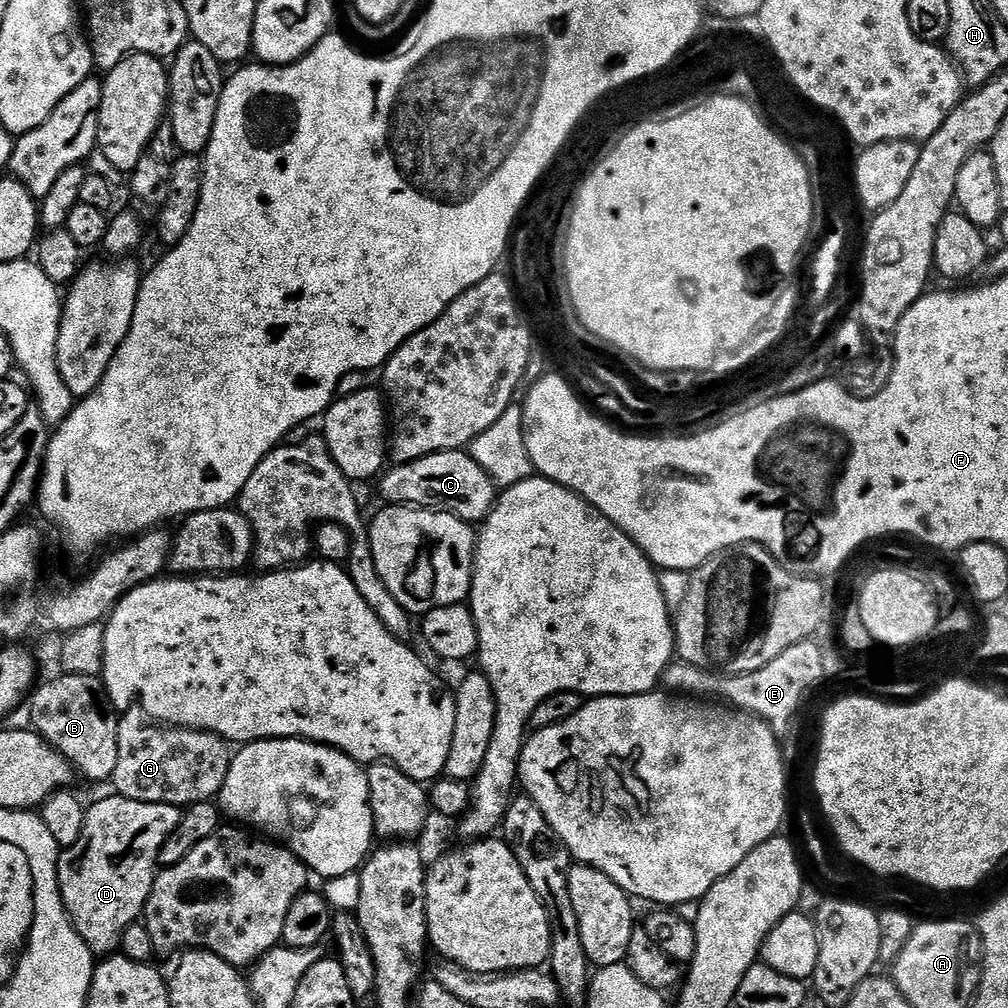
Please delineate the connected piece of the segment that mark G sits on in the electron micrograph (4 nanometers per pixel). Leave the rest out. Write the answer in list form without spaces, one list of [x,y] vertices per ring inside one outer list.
[[[136,710],[125,711],[119,717],[116,733],[118,766],[114,766],[111,783],[116,784],[115,791],[119,795],[138,802],[177,806],[203,804],[219,797],[234,755],[229,741],[221,736],[193,728],[149,726],[145,717]]]

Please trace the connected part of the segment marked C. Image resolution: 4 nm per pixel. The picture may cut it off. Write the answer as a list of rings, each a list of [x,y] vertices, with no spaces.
[[[464,450],[435,452],[414,462],[389,467],[378,483],[385,505],[431,508],[434,512],[449,512],[469,522],[483,522],[492,513],[498,495],[497,483]]]

